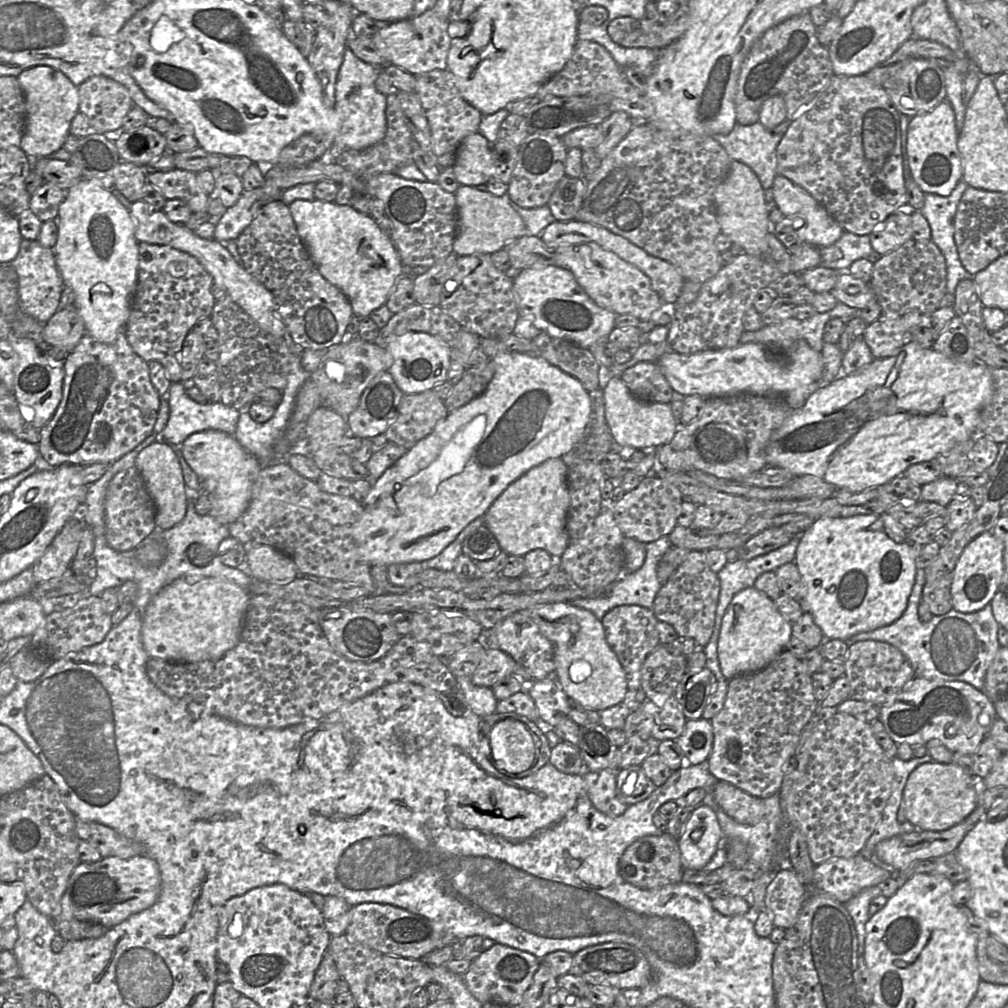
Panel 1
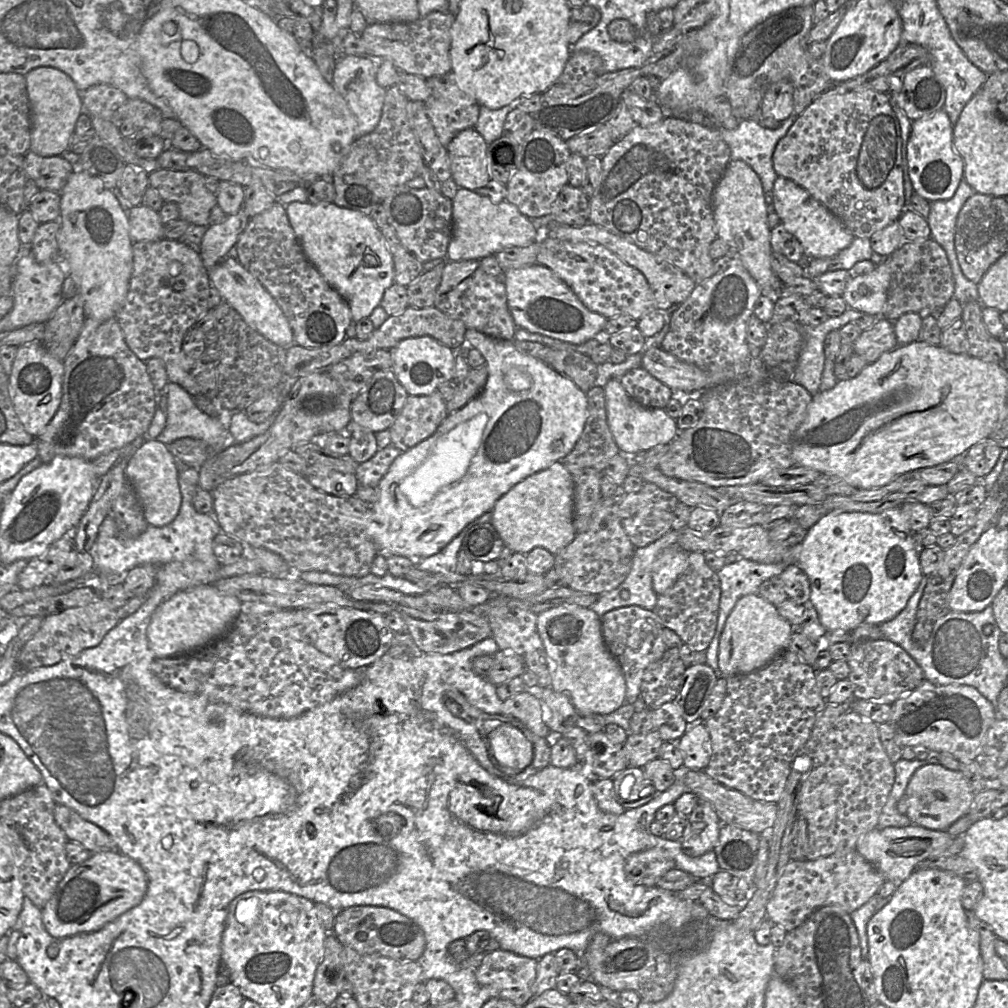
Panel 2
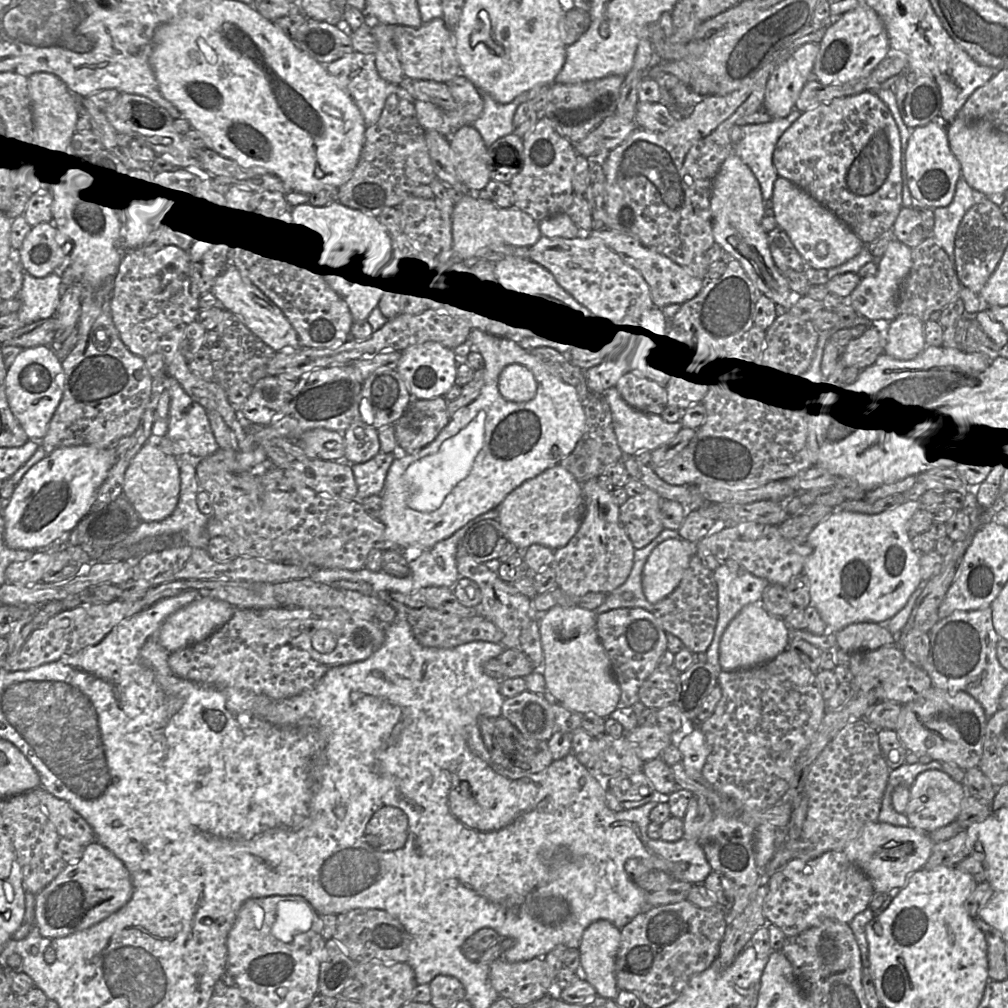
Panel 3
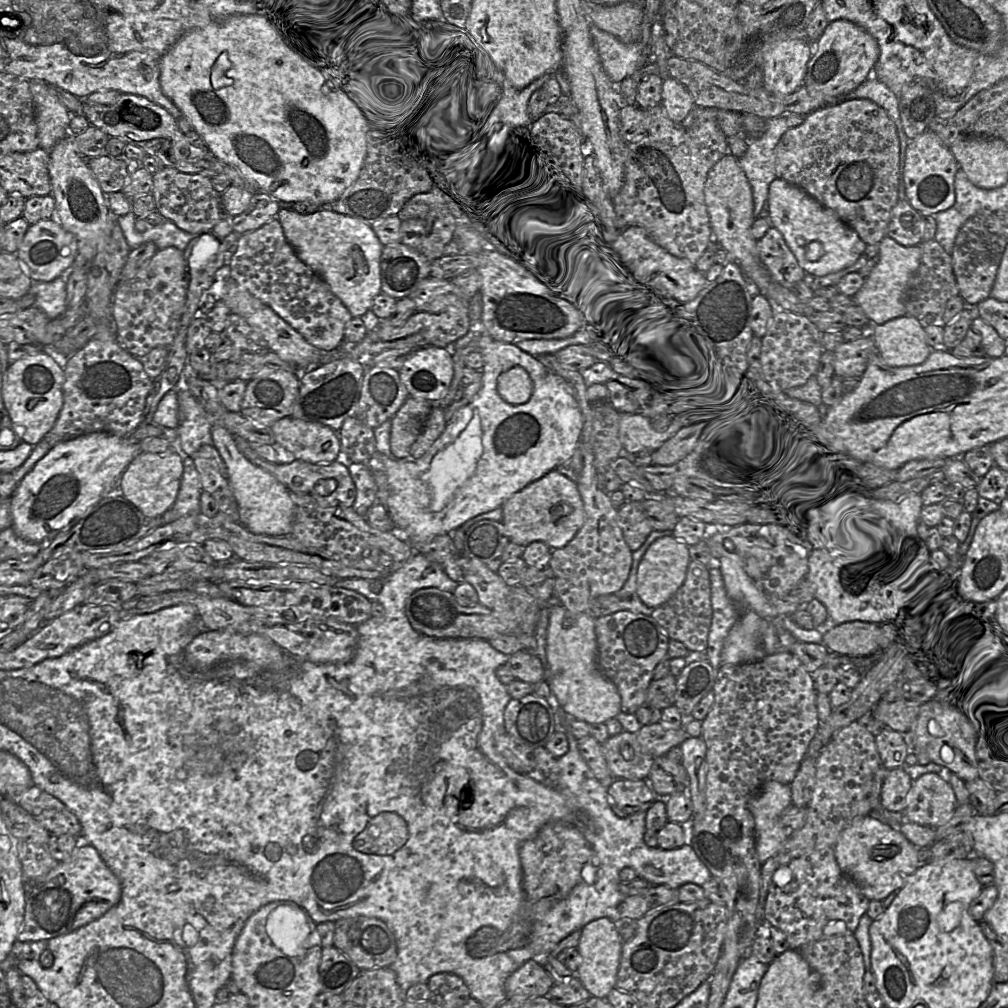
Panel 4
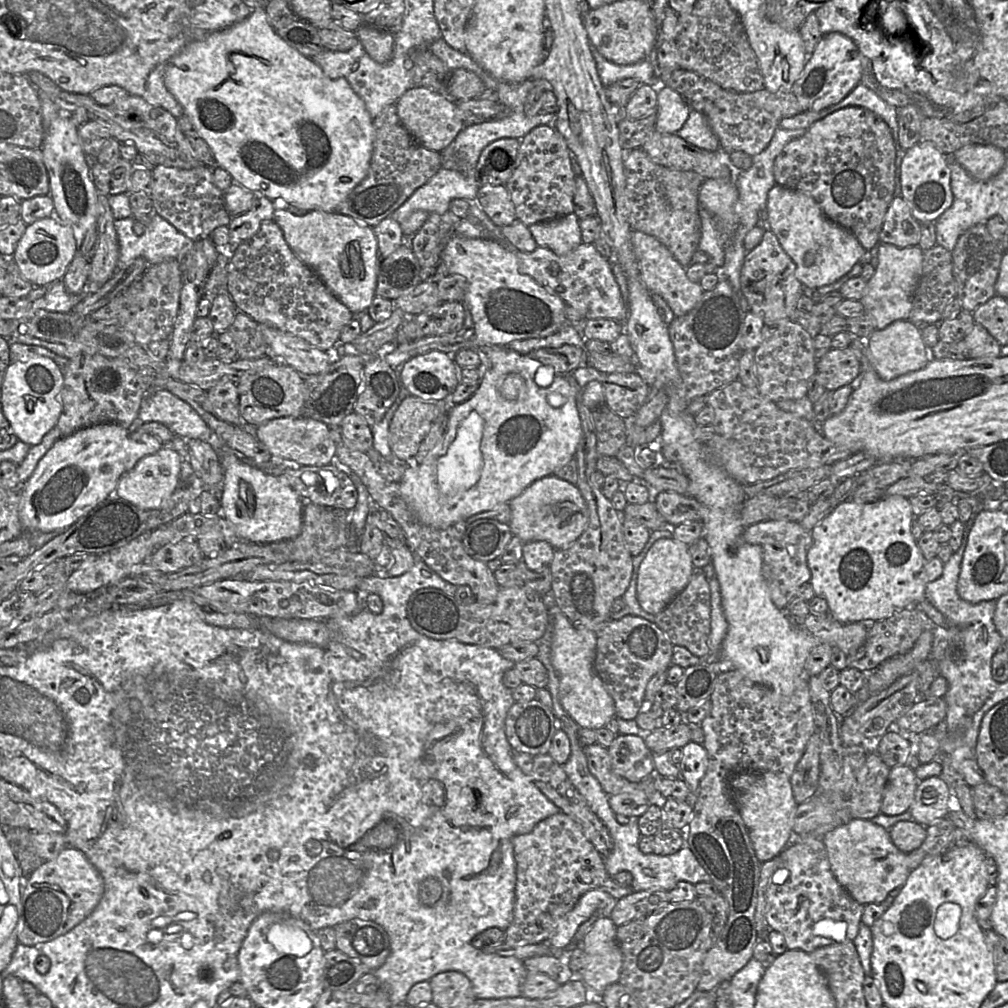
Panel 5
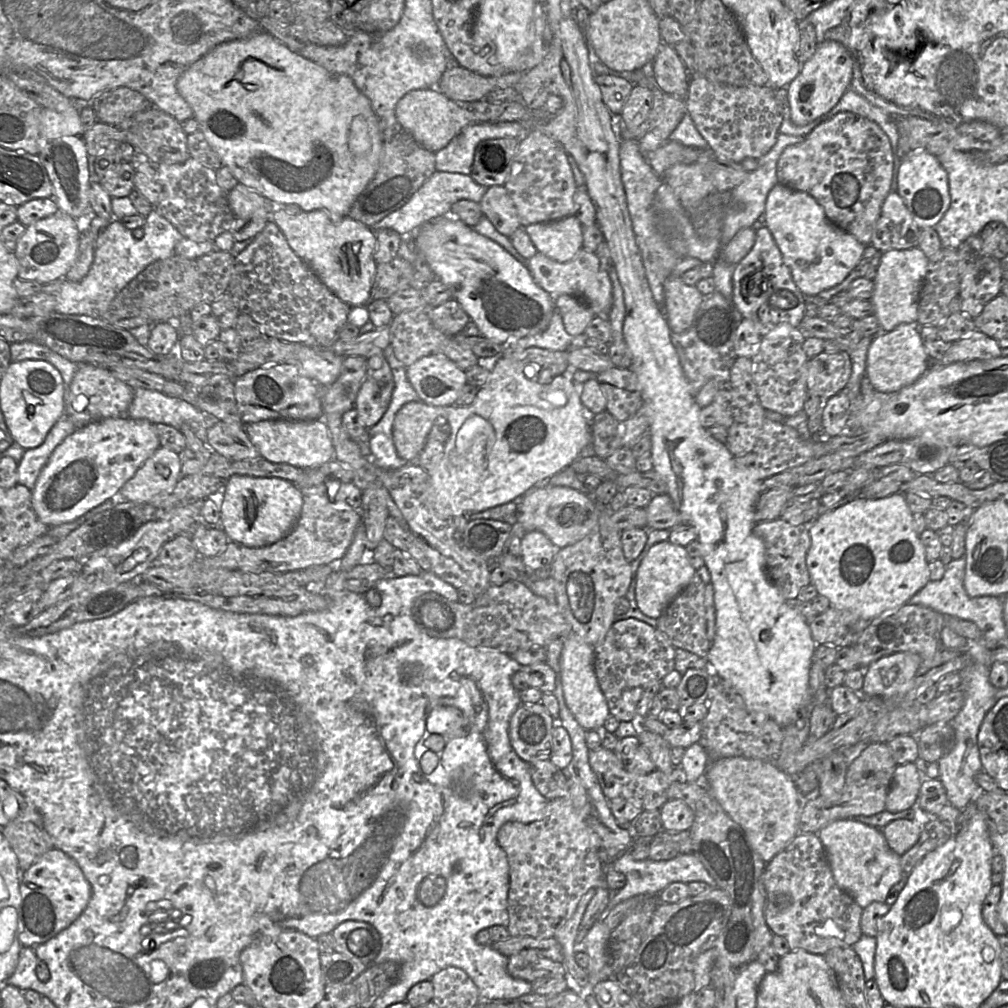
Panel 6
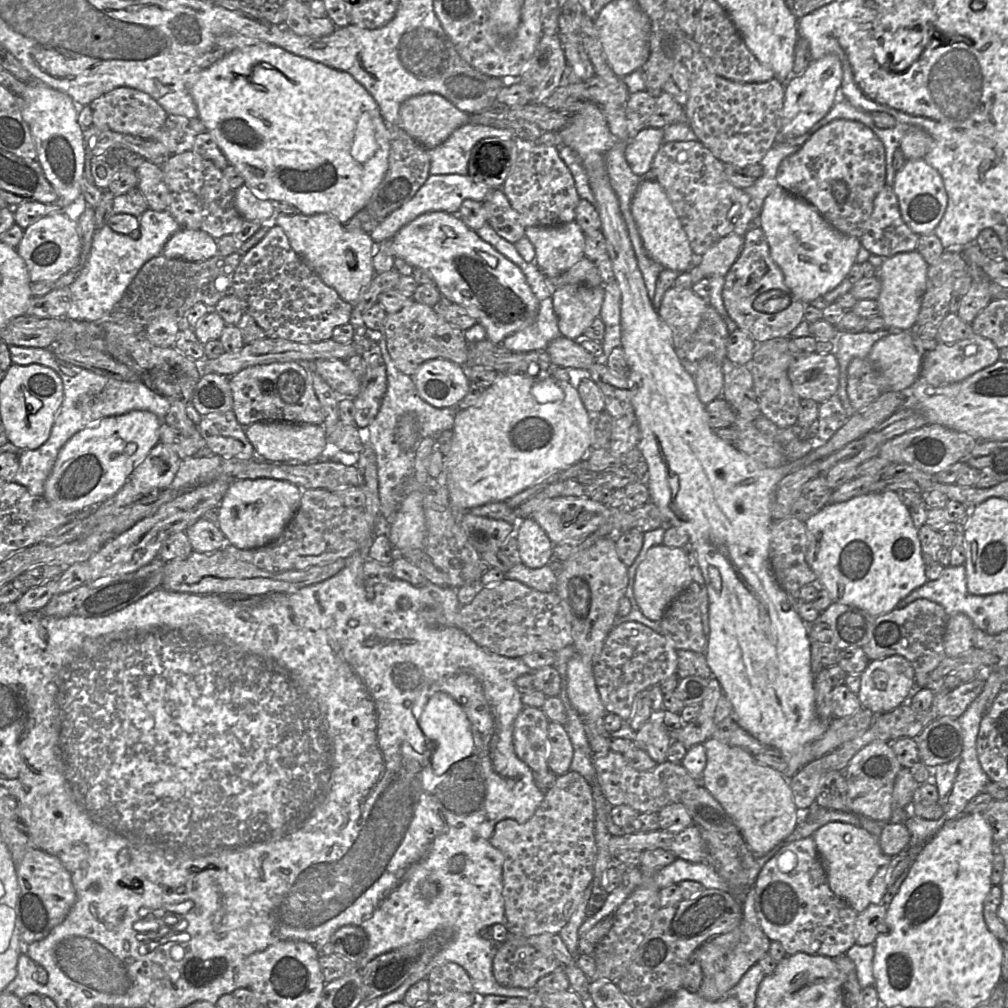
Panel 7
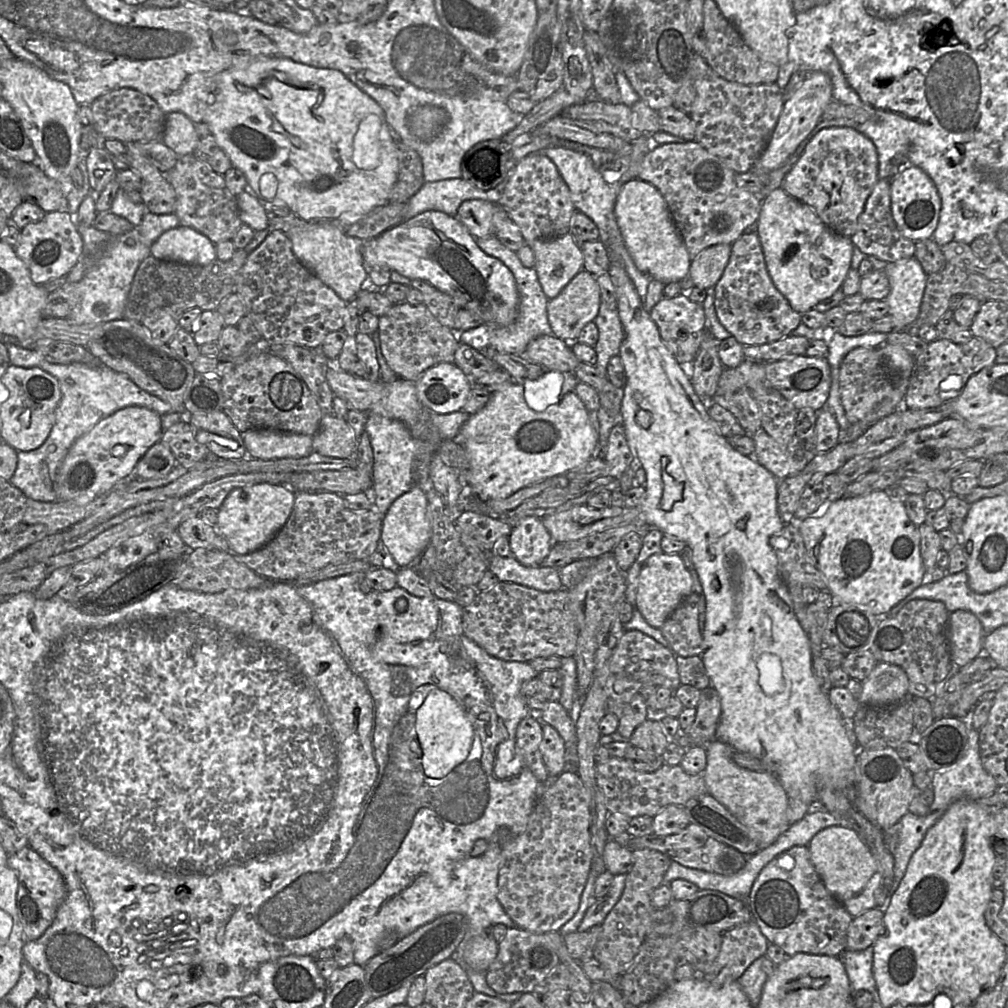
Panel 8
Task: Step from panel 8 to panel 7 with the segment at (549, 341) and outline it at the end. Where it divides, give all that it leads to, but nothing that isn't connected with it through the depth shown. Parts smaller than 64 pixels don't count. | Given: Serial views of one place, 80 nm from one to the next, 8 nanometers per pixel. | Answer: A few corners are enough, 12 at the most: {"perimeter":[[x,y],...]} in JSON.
{"perimeter":[[563,336],[545,351],[554,365],[588,370],[596,363],[579,341]]}

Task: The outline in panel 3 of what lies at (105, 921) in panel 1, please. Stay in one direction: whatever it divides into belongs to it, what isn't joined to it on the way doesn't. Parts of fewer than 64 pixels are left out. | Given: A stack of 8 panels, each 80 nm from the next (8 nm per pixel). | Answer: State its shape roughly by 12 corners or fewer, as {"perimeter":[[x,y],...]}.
{"perimeter":[[98,841],[35,895],[55,939],[122,908],[133,883]]}

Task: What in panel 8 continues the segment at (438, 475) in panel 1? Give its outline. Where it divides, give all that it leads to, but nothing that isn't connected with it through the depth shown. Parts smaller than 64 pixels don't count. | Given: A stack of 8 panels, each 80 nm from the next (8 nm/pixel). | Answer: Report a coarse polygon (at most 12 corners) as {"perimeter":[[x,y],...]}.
{"perimeter":[[515,381],[457,435],[481,501],[596,455],[575,390],[540,411]]}

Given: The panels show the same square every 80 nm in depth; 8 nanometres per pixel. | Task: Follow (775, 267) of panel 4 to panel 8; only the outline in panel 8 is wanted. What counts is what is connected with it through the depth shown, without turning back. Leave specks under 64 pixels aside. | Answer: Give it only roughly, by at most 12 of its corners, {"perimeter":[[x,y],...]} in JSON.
{"perimeter":[[757,232],[731,244],[714,286],[743,346],[802,323],[769,276]]}

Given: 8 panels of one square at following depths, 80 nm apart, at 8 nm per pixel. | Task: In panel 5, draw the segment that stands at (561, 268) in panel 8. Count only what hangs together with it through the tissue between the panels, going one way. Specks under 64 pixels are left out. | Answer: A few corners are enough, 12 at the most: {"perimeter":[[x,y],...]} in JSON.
{"perimeter":[[574,212],[528,226],[537,246],[563,256],[582,243]]}

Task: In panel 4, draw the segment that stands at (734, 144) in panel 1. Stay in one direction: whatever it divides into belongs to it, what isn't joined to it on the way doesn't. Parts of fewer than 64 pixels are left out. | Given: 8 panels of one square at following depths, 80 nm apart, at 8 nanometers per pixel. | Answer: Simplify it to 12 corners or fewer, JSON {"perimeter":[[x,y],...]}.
{"perimeter":[[807,114],[766,119],[765,131],[748,138],[738,159],[750,183],[759,218],[776,176],[782,135]]}

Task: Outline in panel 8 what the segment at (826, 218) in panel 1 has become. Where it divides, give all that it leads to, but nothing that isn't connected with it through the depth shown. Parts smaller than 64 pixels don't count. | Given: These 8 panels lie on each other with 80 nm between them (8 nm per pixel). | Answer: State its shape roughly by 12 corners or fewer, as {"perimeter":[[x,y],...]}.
{"perimeter":[[777,188],[758,236],[801,315],[832,296],[854,244]]}

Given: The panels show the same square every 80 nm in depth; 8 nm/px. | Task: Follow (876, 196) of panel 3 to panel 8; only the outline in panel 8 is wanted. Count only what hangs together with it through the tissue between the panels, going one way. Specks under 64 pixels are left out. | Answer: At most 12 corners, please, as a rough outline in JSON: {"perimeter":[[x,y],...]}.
{"perimeter":[[823,128],[781,187],[851,237],[878,179],[873,142]]}

